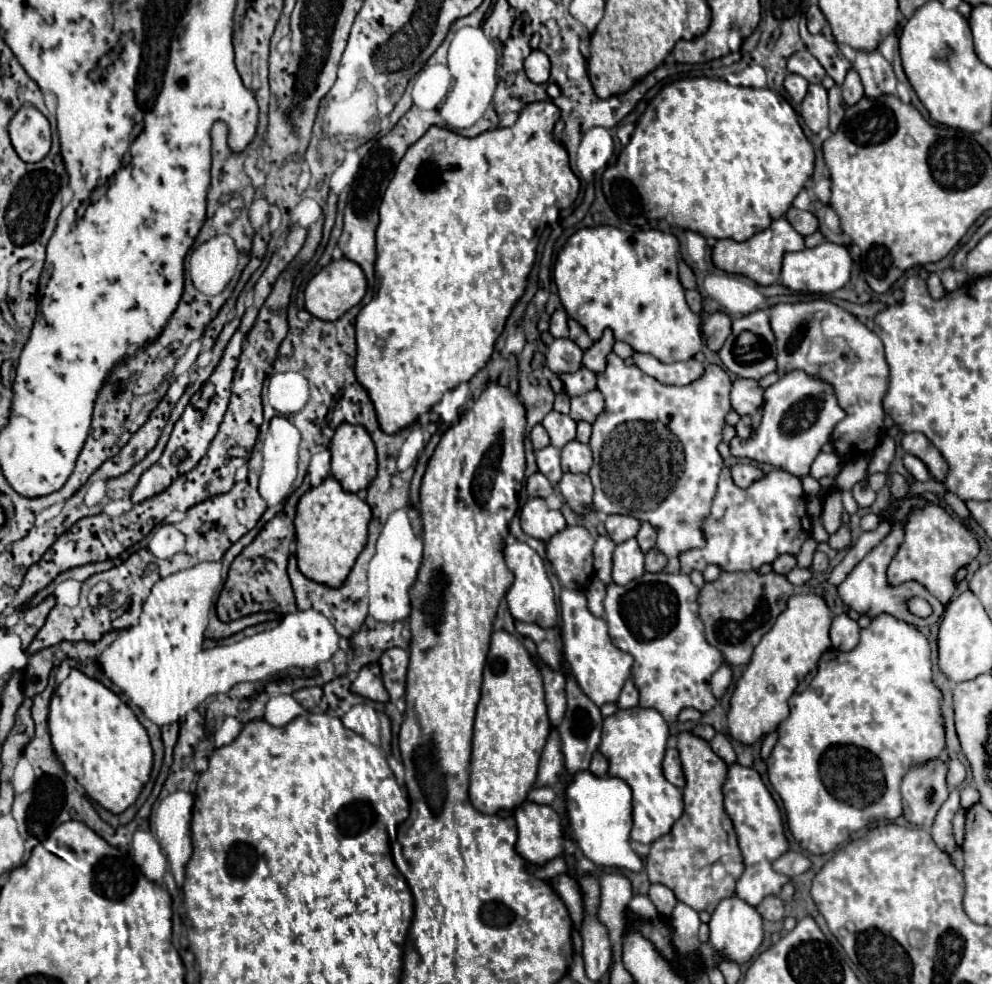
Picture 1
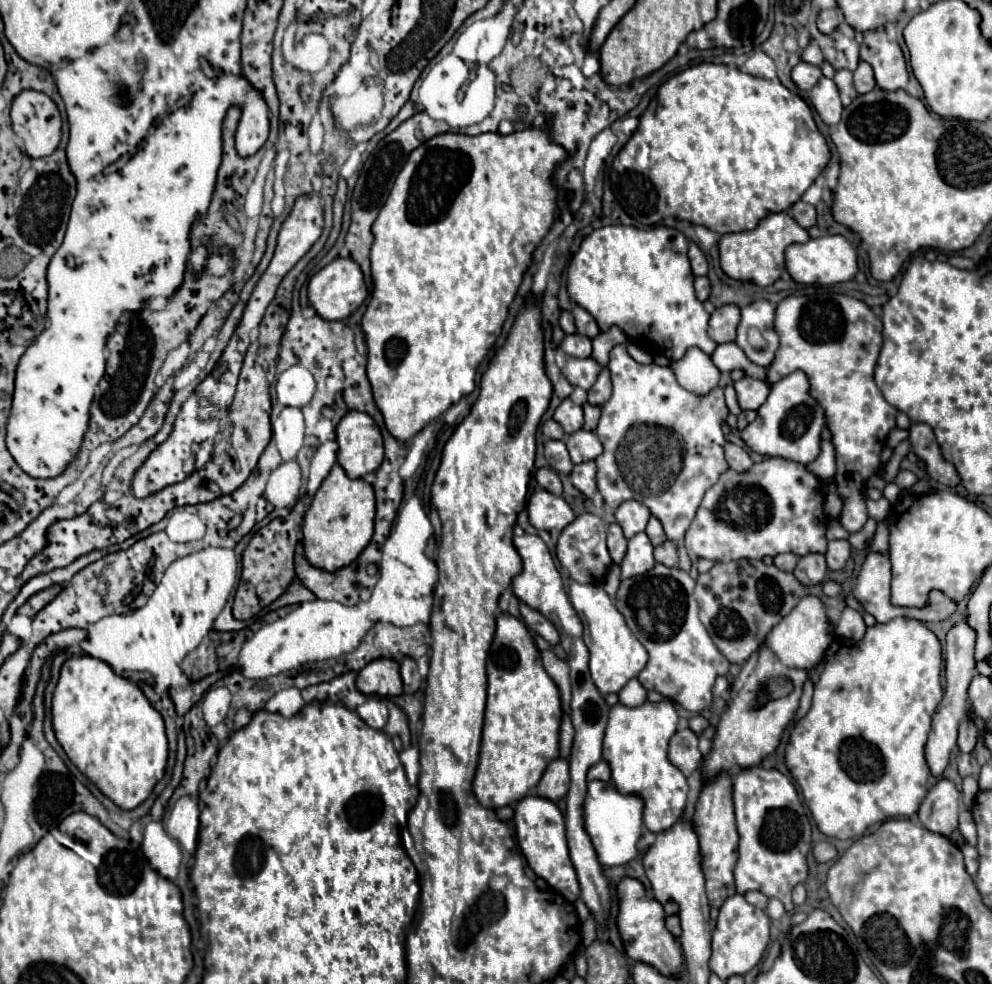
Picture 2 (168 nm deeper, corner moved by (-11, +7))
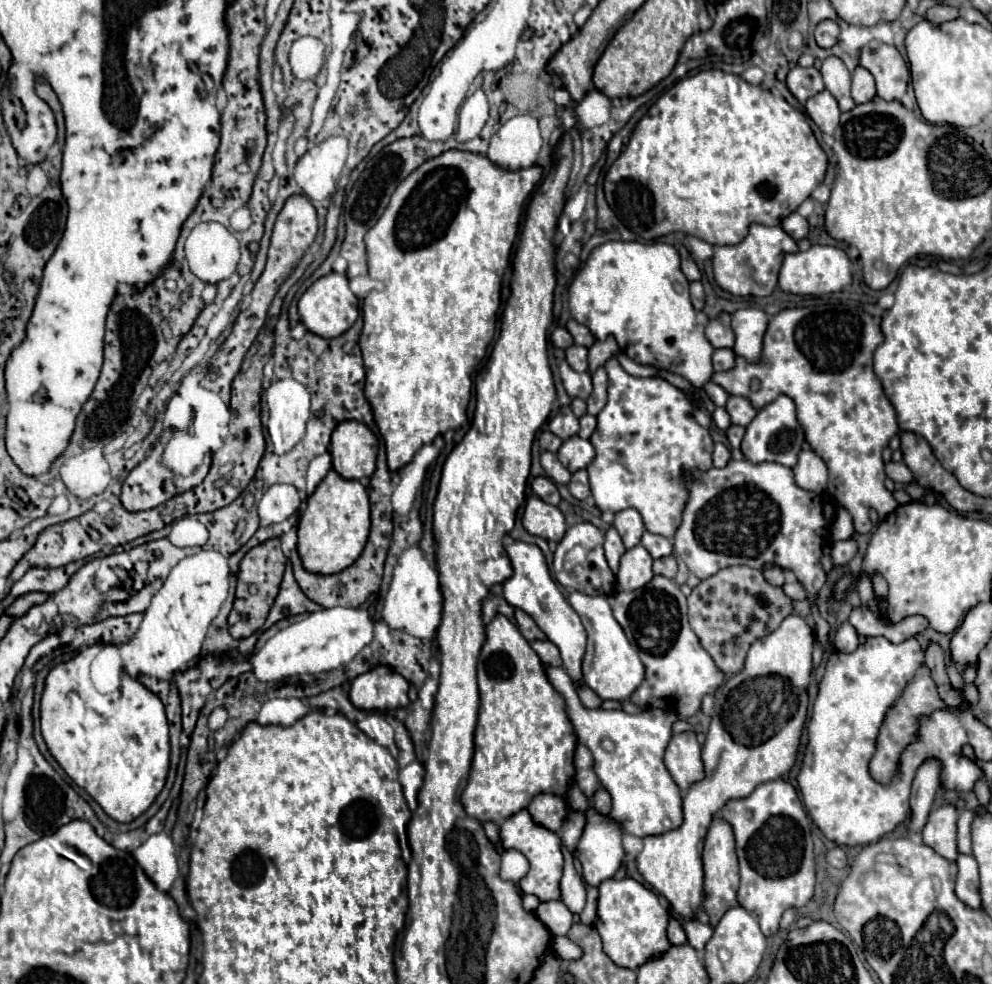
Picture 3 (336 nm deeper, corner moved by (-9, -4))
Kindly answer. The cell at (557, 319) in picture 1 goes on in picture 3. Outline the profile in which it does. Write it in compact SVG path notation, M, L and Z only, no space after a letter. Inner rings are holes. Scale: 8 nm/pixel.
M556 327L552 331L552 335L550 335L550 341L552 341L554 347L560 347L560 349L566 349L566 347L570 347L574 343L572 335L564 327Z

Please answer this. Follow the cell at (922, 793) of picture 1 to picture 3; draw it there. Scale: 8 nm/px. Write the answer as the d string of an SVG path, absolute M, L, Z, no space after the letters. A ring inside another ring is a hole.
M942 805L934 811L930 811L928 823L922 829L922 841L948 861L956 861L956 857L958 857L956 821L958 821L956 807Z

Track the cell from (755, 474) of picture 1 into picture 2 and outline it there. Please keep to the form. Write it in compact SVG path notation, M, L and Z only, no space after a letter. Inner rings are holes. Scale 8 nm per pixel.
M728 442L726 444L726 460L728 460L728 466L736 472L748 472L752 468L752 458L748 456L746 450L742 450L740 446Z

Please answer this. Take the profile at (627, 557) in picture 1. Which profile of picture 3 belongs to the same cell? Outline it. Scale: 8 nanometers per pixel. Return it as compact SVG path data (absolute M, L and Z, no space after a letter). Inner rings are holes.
M636 545L622 555L620 569L616 573L618 587L622 591L636 591L644 587L652 577L652 557L642 545Z

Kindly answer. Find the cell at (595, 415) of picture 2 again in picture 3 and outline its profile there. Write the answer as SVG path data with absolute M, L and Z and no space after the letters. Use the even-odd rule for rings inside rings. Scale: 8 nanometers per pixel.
M592 415L580 417L580 431L578 431L578 435L582 439L590 439L590 435L594 433L594 429L596 429L596 417L592 417Z

